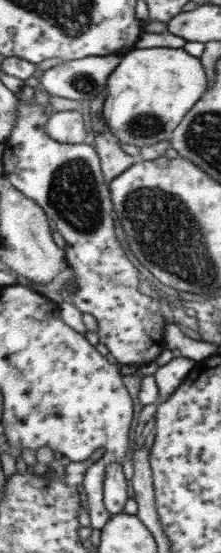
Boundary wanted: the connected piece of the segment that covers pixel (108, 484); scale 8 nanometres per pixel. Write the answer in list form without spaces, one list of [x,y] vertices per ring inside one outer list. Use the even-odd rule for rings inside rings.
[[[119,462],[105,466],[105,480],[103,480],[103,503],[111,514],[121,514],[125,503],[129,499],[127,494],[127,480],[123,475],[123,467]]]

